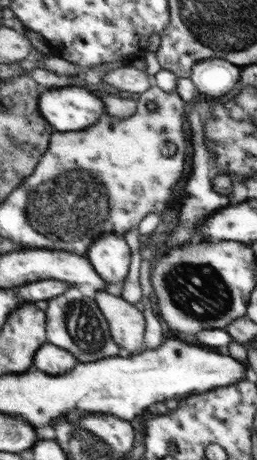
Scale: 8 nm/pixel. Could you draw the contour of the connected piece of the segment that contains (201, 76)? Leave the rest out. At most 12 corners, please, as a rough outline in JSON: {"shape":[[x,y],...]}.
{"shape":[[219,58],[194,64],[201,94],[219,98],[239,81],[241,66]]}

